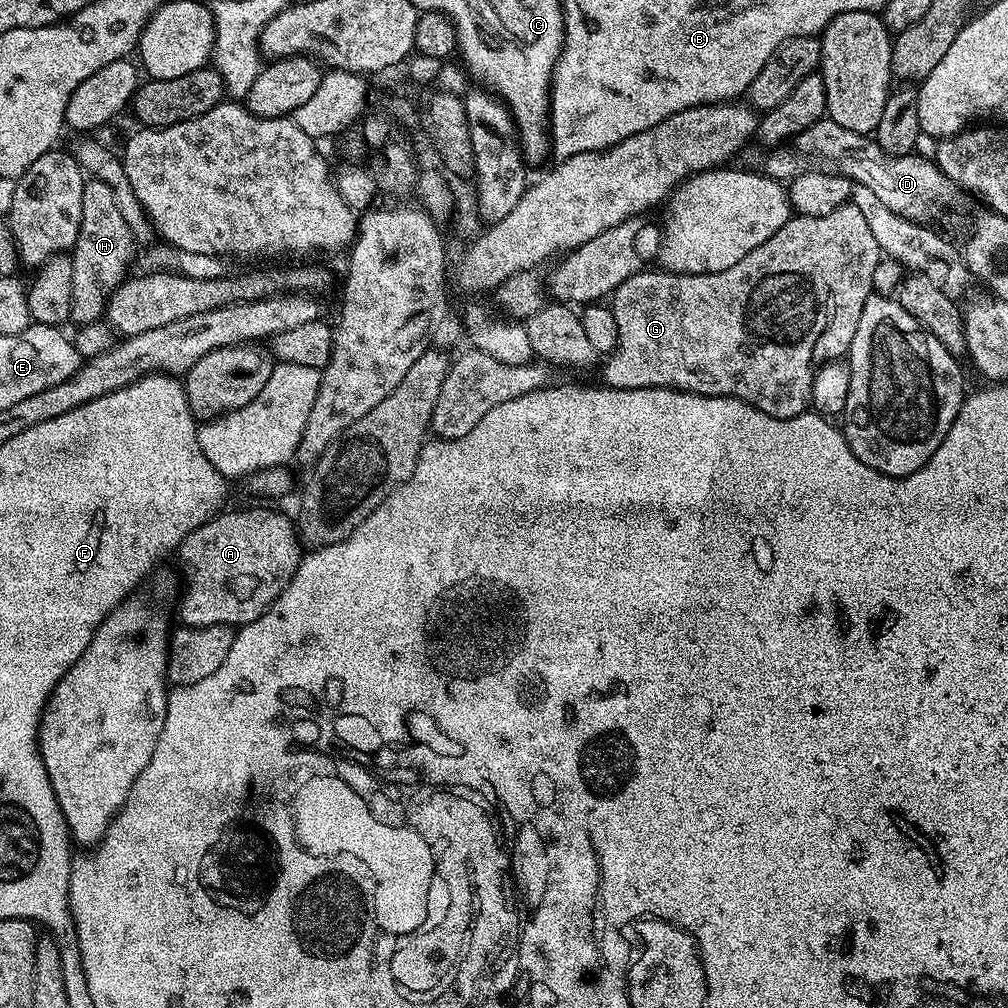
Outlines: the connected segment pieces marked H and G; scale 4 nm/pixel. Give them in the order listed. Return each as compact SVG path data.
M95 178L85 179L82 190L82 226L70 253L73 264L70 320L74 322L73 325L94 324L105 319L108 299L129 275L128 263L134 260L132 247L132 231L130 226L126 226L126 218L122 218L122 210L118 210L118 198L114 198L110 186Z
M849 202L838 206L838 210L830 210L830 214L822 214L821 216L793 215L792 219L786 222L786 226L782 226L782 230L778 230L778 234L774 234L774 238L766 238L766 242L762 242L762 246L758 246L758 250L750 250L750 254L746 254L746 258L742 258L742 262L734 262L734 266L730 266L730 270L722 270L714 274L673 274L667 270L659 270L660 272L641 270L636 272L630 278L626 278L626 282L622 282L622 286L618 286L610 297L610 307L615 319L615 325L618 326L618 338L616 348L603 361L605 362L603 383L609 388L677 388L679 392L693 392L694 394L702 394L703 396L732 396L735 400L740 400L743 404L754 406L774 418L794 418L795 416L801 416L803 412L809 411L812 402L812 387L814 386L814 378L816 377L817 370L823 364L836 362L841 358L847 357L850 342L854 342L854 330L858 330L858 318L862 318L862 306L866 306L866 298L873 295L874 288L872 288L872 283L876 280L876 267L879 266L880 260L882 261L882 253L874 240L873 233L869 229L869 224L862 218L858 206Z

